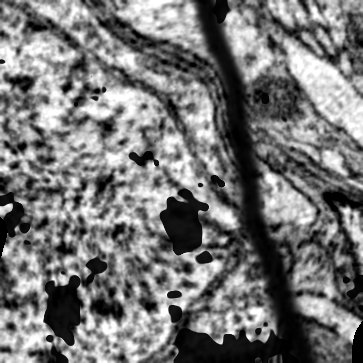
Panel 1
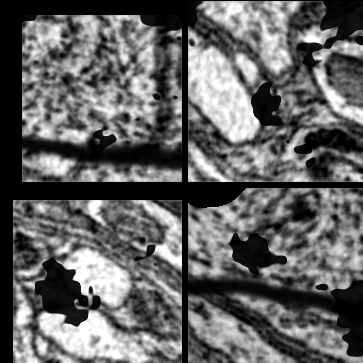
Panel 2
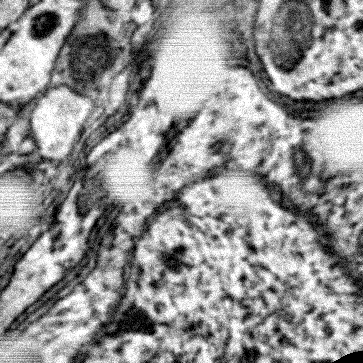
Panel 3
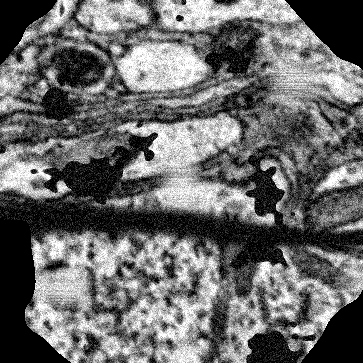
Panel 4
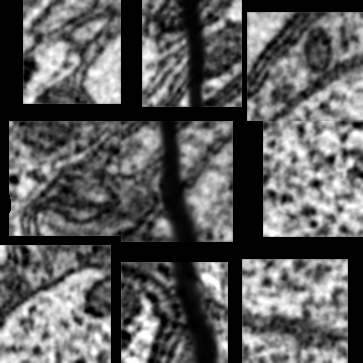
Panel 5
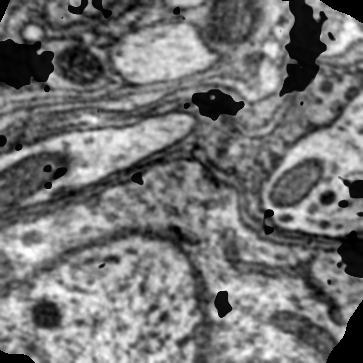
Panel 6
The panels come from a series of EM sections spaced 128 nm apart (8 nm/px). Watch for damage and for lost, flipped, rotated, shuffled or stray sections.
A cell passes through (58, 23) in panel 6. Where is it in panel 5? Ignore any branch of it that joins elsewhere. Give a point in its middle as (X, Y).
(67, 8)

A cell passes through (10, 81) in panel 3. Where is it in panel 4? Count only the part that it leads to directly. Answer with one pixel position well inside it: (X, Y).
(207, 4)

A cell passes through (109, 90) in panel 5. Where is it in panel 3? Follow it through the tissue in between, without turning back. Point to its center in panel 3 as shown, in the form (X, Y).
(54, 128)

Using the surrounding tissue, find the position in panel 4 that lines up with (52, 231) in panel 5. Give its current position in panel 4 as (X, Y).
(323, 127)

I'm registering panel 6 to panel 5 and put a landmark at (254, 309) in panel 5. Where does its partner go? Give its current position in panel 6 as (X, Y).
(215, 338)

